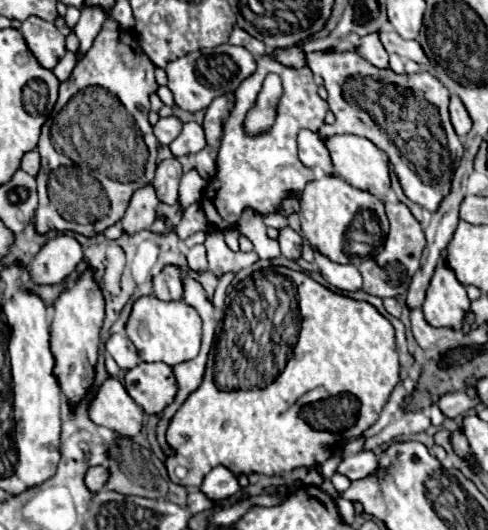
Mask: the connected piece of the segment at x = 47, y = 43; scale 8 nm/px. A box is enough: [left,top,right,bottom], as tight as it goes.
[21,17,65,69]

